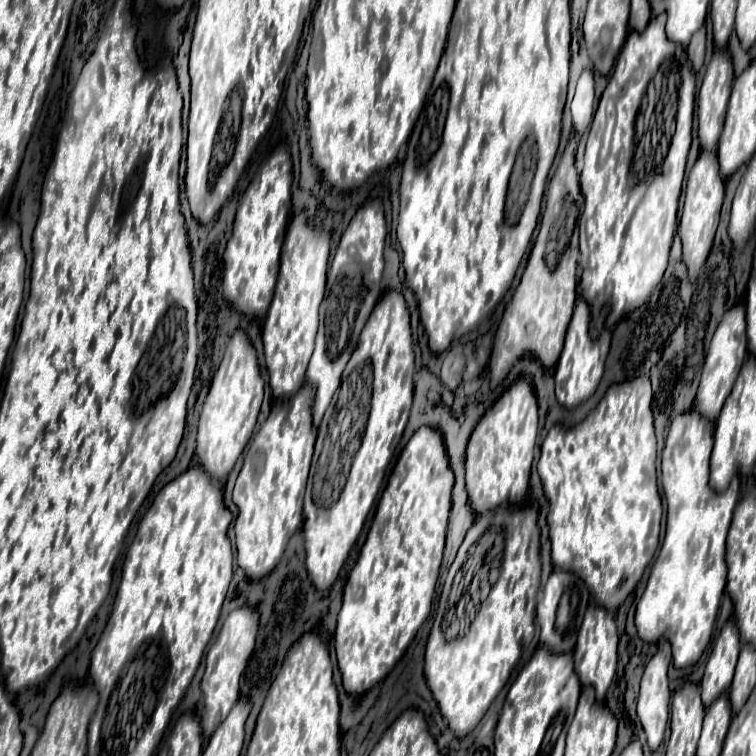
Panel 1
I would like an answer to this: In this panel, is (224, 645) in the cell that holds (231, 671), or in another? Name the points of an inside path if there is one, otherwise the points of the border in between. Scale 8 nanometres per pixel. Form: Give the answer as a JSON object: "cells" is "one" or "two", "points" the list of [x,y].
{"cells":"one","points":[[230,658]]}

